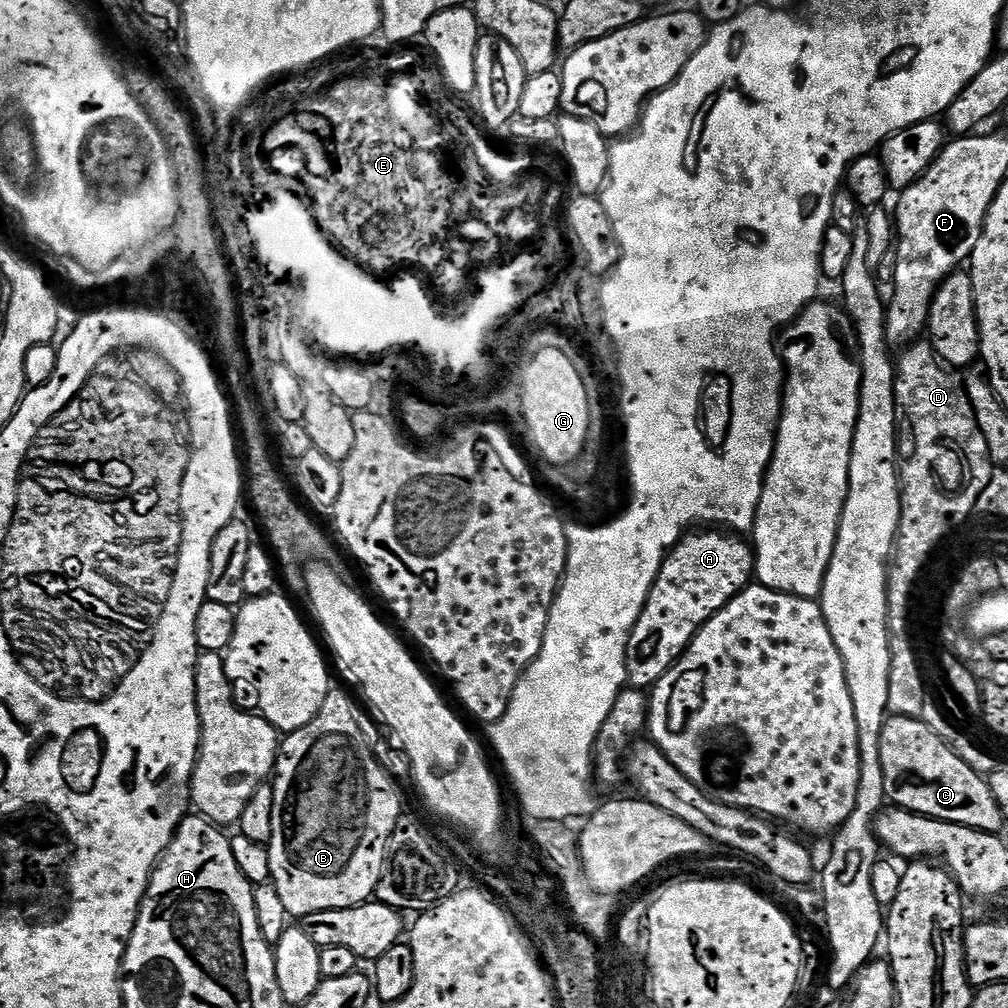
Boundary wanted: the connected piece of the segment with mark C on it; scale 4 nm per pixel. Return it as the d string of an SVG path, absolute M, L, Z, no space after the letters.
M889 715L882 730L882 774L886 778L888 800L897 808L917 812L942 822L976 828L980 832L1003 833L1006 817L992 793L992 785L983 775L975 772L955 749L920 718Z

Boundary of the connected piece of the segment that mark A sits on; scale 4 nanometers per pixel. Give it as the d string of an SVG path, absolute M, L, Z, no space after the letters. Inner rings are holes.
M692 530L664 557L658 578L630 634L626 674L633 688L651 690L684 655L698 630L754 580L756 557L747 539L724 530Z

